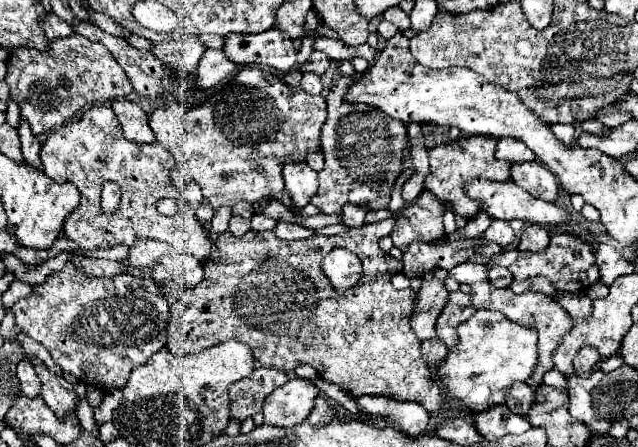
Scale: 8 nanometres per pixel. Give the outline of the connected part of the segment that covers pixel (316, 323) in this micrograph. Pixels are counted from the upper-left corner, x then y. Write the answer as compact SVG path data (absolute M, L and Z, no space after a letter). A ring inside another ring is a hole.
M414 165L406 167L406 169L400 173L398 183L394 185L392 197L396 197L396 199L390 201L390 209L392 209L392 213L394 213L392 217L388 217L388 219L384 219L384 221L378 221L378 223L364 225L364 227L360 227L360 229L348 229L348 231L344 231L344 233L340 233L340 235L330 235L330 237L318 235L318 237L312 237L312 239L282 241L282 239L276 239L276 237L272 235L272 231L262 231L262 233L248 231L248 233L244 233L242 237L234 237L230 231L209 234L200 223L200 227L202 227L202 231L204 231L202 235L206 235L206 241L208 241L208 243L204 243L204 259L200 261L200 263L202 263L202 269L206 271L206 277L204 277L202 283L198 283L198 279L196 279L198 275L202 277L202 269L200 269L200 265L198 265L198 259L192 257L192 255L186 255L185 247L174 247L174 245L170 245L170 243L166 243L166 241L152 239L152 241L154 241L154 265L148 265L148 267L152 267L152 277L155 278L155 282L162 283L166 301L168 305L170 305L170 309L172 309L172 319L170 319L170 327L168 327L168 349L170 349L172 353L176 353L176 355L192 355L192 353L200 353L200 351L206 349L206 347L224 343L224 341L228 341L228 339L238 339L238 341L246 343L246 345L252 349L256 361L258 361L260 365L264 365L264 367L274 367L274 369L282 369L282 371L288 373L288 371L292 371L292 369L296 367L296 363L308 363L308 365L312 365L312 367L324 377L324 381L336 383L340 389L344 389L344 391L350 393L352 397L358 397L358 395L390 395L390 397L396 397L398 401L416 401L416 403L424 405L424 409L426 409L428 413L440 411L442 405L444 405L444 397L442 397L442 393L440 393L440 387L438 387L436 381L432 379L430 369L426 367L426 363L424 363L422 357L420 357L418 337L414 335L414 331L410 329L410 323L408 323L410 311L414 309L416 293L414 293L412 289L398 291L398 289L392 287L390 277L392 277L396 271L402 271L402 261L394 259L390 253L386 253L386 251L382 251L382 249L378 247L378 239L384 237L384 235L390 235L390 231L392 231L392 227L394 227L394 221L396 221L396 213L398 213L400 209L404 209L404 205L406 205L406 201L402 199L402 187L404 187L404 183L406 183L412 175L414 175ZM338 247L354 251L354 253L360 257L362 267L364 267L364 277L362 277L354 287L350 287L350 289L346 289L346 291L334 289L334 287L330 285L328 277L322 273L322 267L320 267L324 255L328 255L332 249L338 249Z

